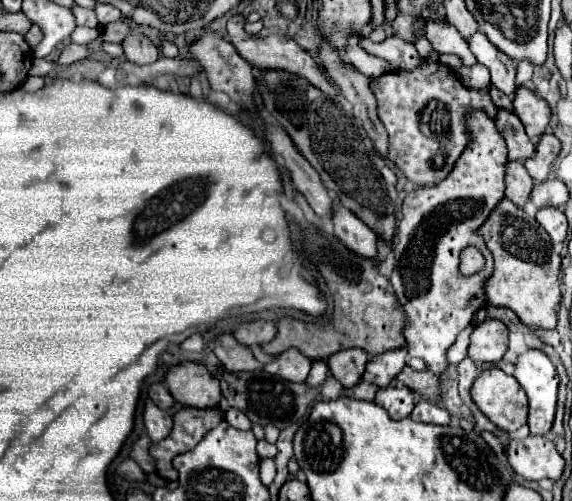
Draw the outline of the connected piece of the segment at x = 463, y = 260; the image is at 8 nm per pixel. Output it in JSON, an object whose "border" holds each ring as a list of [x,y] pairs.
{"border":[[[468,246],[468,248],[462,250],[462,254],[460,254],[460,272],[464,276],[470,276],[470,274],[478,272],[482,266],[484,266],[484,258],[476,248]]]}

